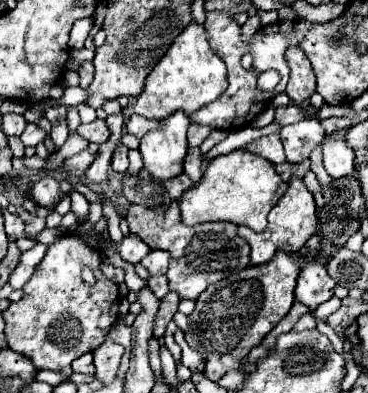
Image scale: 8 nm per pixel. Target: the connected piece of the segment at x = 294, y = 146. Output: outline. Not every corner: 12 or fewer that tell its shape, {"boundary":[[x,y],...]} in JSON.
{"boundary":[[316,118],[280,130],[286,160],[300,164],[320,142],[324,128]]}

